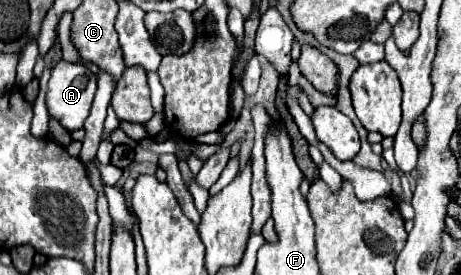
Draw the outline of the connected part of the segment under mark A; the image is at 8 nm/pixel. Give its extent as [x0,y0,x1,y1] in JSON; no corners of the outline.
[46,60,96,132]

